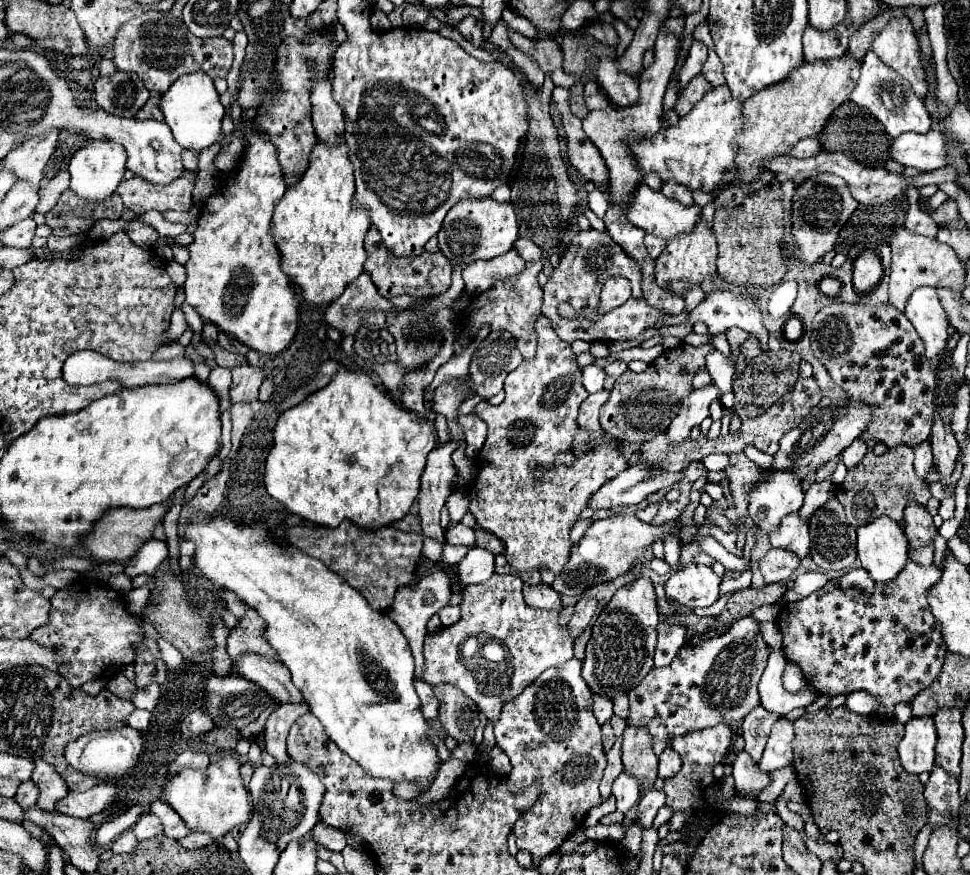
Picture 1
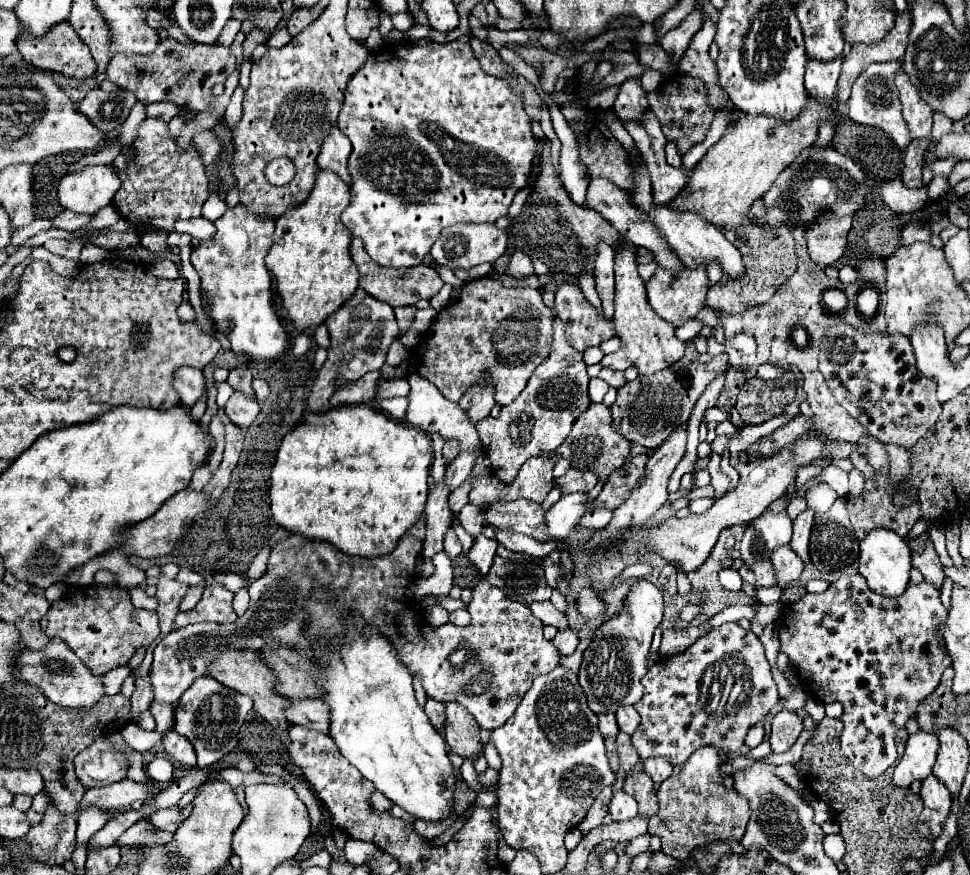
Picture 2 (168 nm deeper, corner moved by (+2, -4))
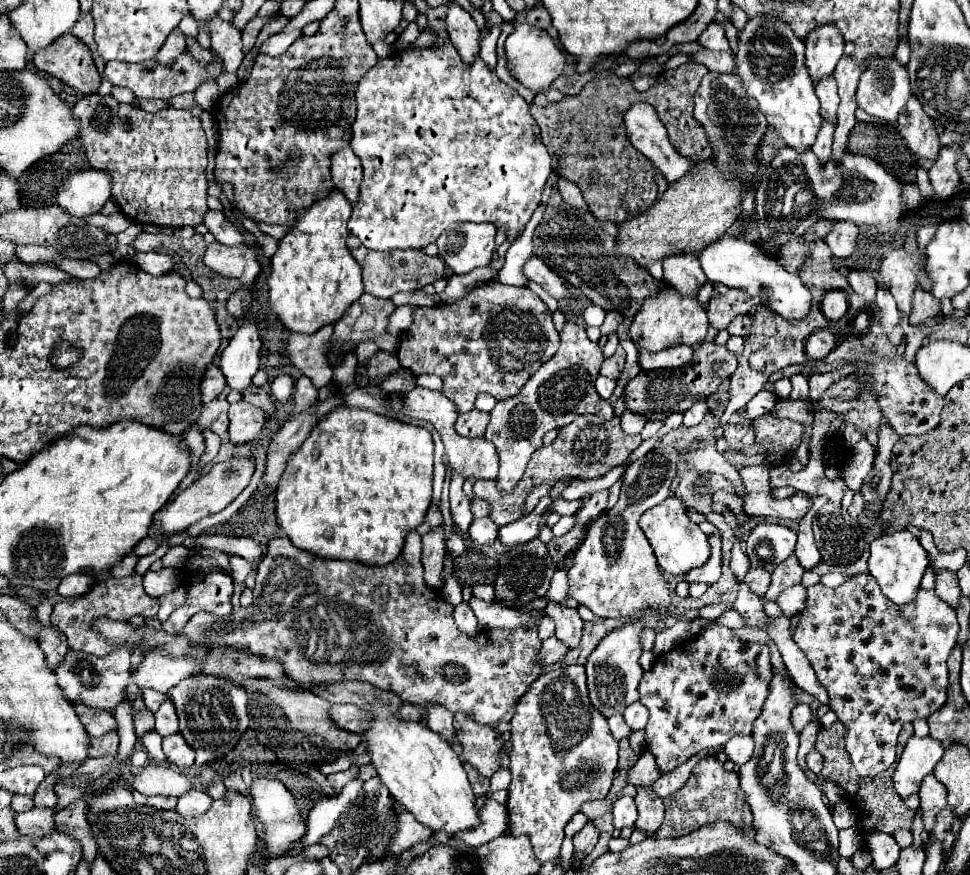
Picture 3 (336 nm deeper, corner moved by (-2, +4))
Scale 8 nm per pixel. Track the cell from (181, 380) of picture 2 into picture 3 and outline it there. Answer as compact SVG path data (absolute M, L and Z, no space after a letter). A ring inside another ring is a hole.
M208 365L204 371L204 377L200 381L200 393L202 393L202 403L210 403L216 399L226 387L226 379L222 371L216 365Z

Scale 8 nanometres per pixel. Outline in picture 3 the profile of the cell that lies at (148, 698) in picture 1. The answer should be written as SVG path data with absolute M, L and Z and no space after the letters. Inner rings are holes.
M166 699L160 709L154 713L156 717L156 731L166 737L166 735L172 735L172 733L178 733L178 715L176 715L176 709L174 709L174 703L170 699Z

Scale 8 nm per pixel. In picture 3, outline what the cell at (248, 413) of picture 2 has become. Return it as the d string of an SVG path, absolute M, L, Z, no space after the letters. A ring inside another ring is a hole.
M244 399L230 403L228 417L230 417L228 433L230 433L232 443L246 443L246 441L256 439L266 421L264 411L246 403Z

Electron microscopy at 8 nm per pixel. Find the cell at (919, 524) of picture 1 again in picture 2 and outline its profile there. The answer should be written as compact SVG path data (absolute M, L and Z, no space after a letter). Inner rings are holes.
M926 541L926 549L918 555L912 555L912 565L924 575L924 581L928 581L930 585L934 585L936 589L942 589L942 583L946 579L940 559L936 555L936 549L932 545L932 541Z

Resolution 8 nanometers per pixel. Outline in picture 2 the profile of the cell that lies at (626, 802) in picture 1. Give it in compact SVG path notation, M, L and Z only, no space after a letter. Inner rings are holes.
M622 789L614 791L610 801L610 815L614 821L628 821L638 815L638 803Z

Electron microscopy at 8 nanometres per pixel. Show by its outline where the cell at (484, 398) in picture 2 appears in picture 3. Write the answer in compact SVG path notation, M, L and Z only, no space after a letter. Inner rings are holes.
M472 409L468 413L460 413L458 421L456 421L456 431L464 437L482 437L486 431L488 419L490 419L490 413L484 413L478 409Z

